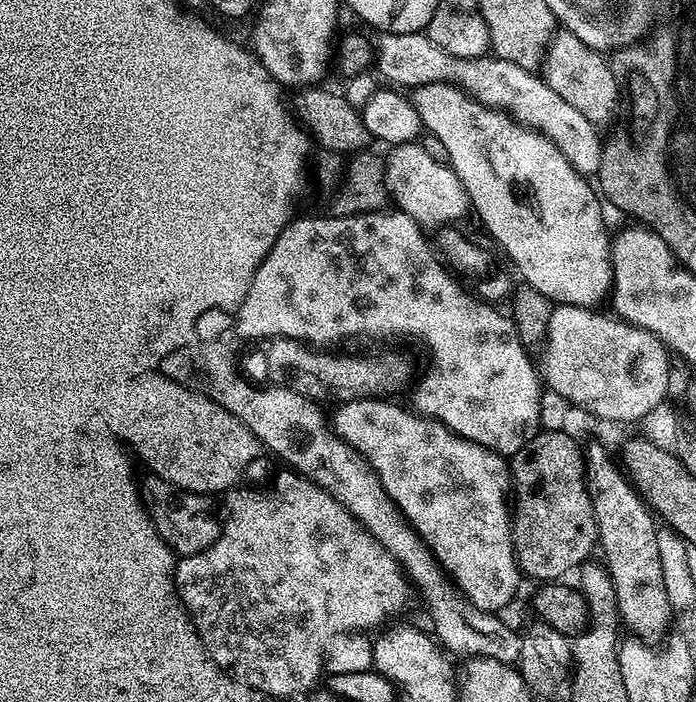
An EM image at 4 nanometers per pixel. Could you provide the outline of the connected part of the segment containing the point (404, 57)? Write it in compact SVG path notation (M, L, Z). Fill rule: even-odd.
M427 31L386 32L379 39L380 41L377 39L374 44L376 50L374 68L381 77L384 75L389 80L387 82L389 85L400 90L415 90L427 84L449 84L457 91L467 93L484 107L495 108L502 113L507 113L516 124L544 136L560 151L562 158L570 166L574 166L574 170L578 170L580 176L595 177L598 166L602 162L602 150L604 149L602 138L600 140L596 134L597 127L586 118L582 118L582 114L578 114L578 110L574 110L574 106L563 101L560 95L554 94L554 90L550 90L550 86L536 72L527 72L522 66L514 66L514 62L506 62L488 54L479 58L454 58L454 54L446 54L442 46L430 42Z

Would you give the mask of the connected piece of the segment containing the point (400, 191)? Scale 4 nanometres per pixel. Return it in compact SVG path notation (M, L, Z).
M418 142L391 147L385 157L384 173L391 201L426 230L452 224L469 215L469 196L451 165L432 160Z

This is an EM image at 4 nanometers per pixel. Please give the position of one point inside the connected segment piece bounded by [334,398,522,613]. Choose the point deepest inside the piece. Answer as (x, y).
(456, 493)

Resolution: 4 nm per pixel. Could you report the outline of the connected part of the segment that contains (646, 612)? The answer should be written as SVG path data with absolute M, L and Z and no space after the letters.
M592 444L589 448L587 445L584 474L596 515L598 548L599 551L604 551L602 560L614 582L614 594L618 598L623 627L627 631L629 628L632 631L629 633L644 644L659 645L669 635L667 632L672 624L674 610L670 606L670 598L666 598L666 586L662 586L662 560L658 558L658 529L655 524L657 521L641 495L618 469L617 463L608 457L608 452L602 445Z

